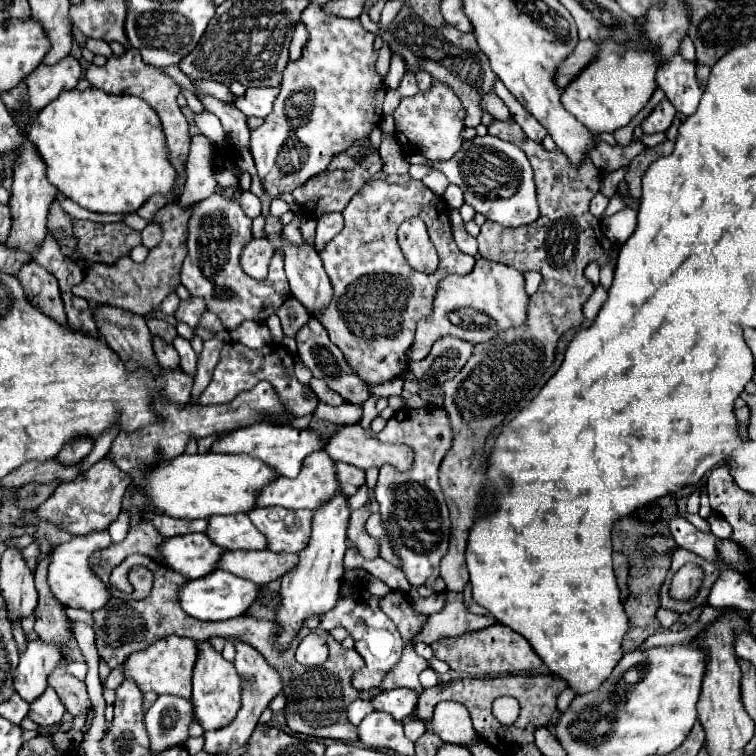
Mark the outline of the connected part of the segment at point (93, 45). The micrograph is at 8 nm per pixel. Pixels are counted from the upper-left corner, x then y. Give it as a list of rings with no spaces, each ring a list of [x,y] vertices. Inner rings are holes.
[[[90,38],[84,46],[86,46],[90,52],[94,52],[94,54],[100,54],[100,56],[106,56],[106,58],[112,56],[112,50],[110,50],[108,42],[104,42],[104,40],[94,40],[94,38]]]

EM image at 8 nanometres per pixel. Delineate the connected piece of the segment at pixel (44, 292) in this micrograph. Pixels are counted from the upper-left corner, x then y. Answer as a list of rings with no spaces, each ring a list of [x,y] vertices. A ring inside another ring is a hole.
[[[28,262],[22,266],[18,280],[24,288],[24,294],[28,296],[28,302],[34,308],[38,308],[60,326],[66,326],[66,312],[60,298],[60,288],[56,284],[56,278],[48,270],[40,268],[36,262]]]

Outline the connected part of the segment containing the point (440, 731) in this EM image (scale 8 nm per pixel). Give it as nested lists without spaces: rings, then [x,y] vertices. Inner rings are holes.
[[[442,701],[437,704],[433,717],[424,722],[428,732],[436,732],[444,742],[472,746],[476,740],[470,714],[462,704]]]

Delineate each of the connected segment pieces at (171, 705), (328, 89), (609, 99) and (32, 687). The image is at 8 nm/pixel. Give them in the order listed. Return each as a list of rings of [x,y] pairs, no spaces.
[[[162,694],[146,712],[144,720],[152,742],[152,752],[156,754],[174,744],[186,744],[188,724],[194,720],[194,708],[186,698]]]
[[[310,4],[304,10],[302,22],[308,28],[308,42],[302,48],[302,58],[286,66],[282,90],[276,98],[272,114],[266,116],[262,126],[250,128],[250,154],[256,162],[262,188],[270,198],[292,192],[294,188],[322,172],[330,164],[332,156],[336,156],[336,152],[344,152],[344,148],[348,148],[356,140],[370,136],[370,132],[382,118],[386,86],[384,78],[374,70],[374,62],[378,58],[378,54],[374,52],[374,34],[366,32],[360,20],[326,14],[318,4]]]
[[[604,42],[598,44],[598,48],[600,52],[596,60],[584,68],[584,72],[562,94],[564,108],[594,134],[614,132],[626,126],[648,104],[652,92],[656,90],[656,64],[652,52],[626,50],[616,42]]]
[[[34,640],[28,644],[28,650],[20,656],[20,664],[14,674],[14,690],[32,704],[46,690],[46,678],[56,668],[60,660],[60,650],[50,644],[42,644],[42,640]]]

